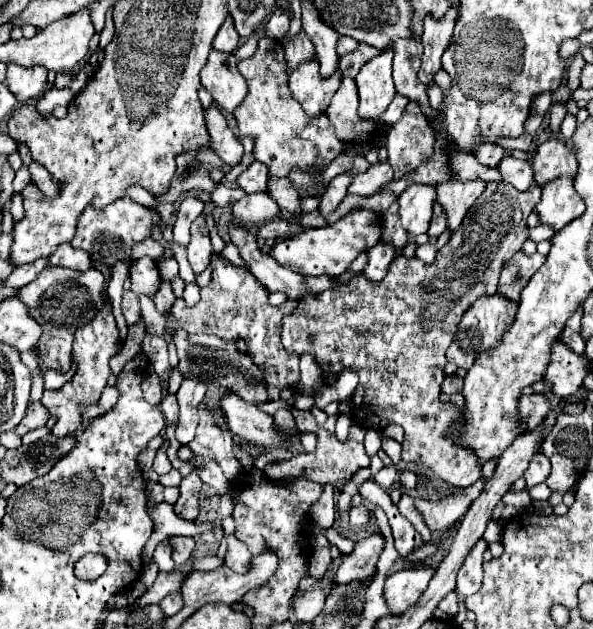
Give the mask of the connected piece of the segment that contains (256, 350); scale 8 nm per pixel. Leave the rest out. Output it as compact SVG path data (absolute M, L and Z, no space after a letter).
M213 259L213 277L207 287L201 289L201 301L195 307L187 307L183 299L175 299L171 311L179 325L189 333L213 333L223 341L247 341L247 354L257 367L263 371L263 379L267 383L269 399L279 399L283 387L297 389L299 385L299 355L291 355L283 351L283 343L279 339L279 331L283 325L283 315L291 315L299 301L287 299L287 303L273 307L269 305L267 287L259 287L255 277L241 267L231 265L231 261Z

